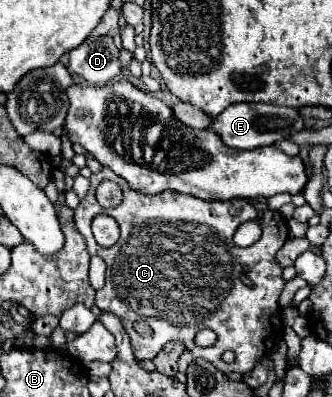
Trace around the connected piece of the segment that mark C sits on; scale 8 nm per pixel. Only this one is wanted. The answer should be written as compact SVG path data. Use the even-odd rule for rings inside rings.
M104 167L100 173L94 173L90 177L90 191L84 199L80 199L80 205L74 209L76 229L84 235L86 245L88 245L88 253L102 257L106 263L106 283L102 289L96 291L96 307L120 317L126 333L130 335L136 359L140 359L140 361L142 359L154 359L166 343L178 341L184 345L184 353L178 359L180 371L186 371L192 361L202 357L202 359L214 363L222 373L238 371L244 375L258 363L260 357L264 357L272 351L274 343L282 337L278 297L280 297L282 287L284 287L282 269L280 269L280 265L276 265L274 255L284 245L284 241L288 239L288 223L280 211L266 209L260 213L262 237L246 249L234 245L232 235L238 229L238 225L254 219L256 215L258 215L258 209L244 199L206 201L198 199L198 197L182 195L182 193L170 193L170 191L158 193L158 195L136 193L134 189L130 189L130 185L122 177L112 173L108 167ZM106 179L116 181L124 193L122 203L114 209L100 207L96 197L94 197L94 191L100 185L100 181L106 181ZM98 213L114 217L116 223L120 225L120 239L114 247L104 249L94 241L94 235L90 231L90 223L92 223L94 215L98 215ZM244 269L248 269L248 273L246 273L248 283L240 281L240 273ZM138 321L144 321L152 329L152 333L140 335L134 327L134 323L138 323ZM204 327L212 329L218 335L218 341L212 347L198 347L194 343L196 331L204 329ZM224 351L234 351L236 361L226 363L222 359Z

